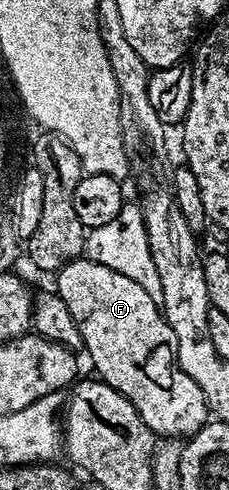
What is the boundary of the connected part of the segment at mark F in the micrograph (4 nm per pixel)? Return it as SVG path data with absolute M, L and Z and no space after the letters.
M87 256L69 262L63 270L57 271L56 278L56 293L68 306L72 319L78 322L85 353L90 353L90 362L94 365L93 373L123 394L132 408L140 412L140 420L144 420L144 424L148 424L156 436L185 439L195 434L208 420L204 392L200 392L200 384L196 384L196 380L192 380L192 376L180 368L178 352L174 348L176 336L162 317L160 306L152 302L144 288Z

